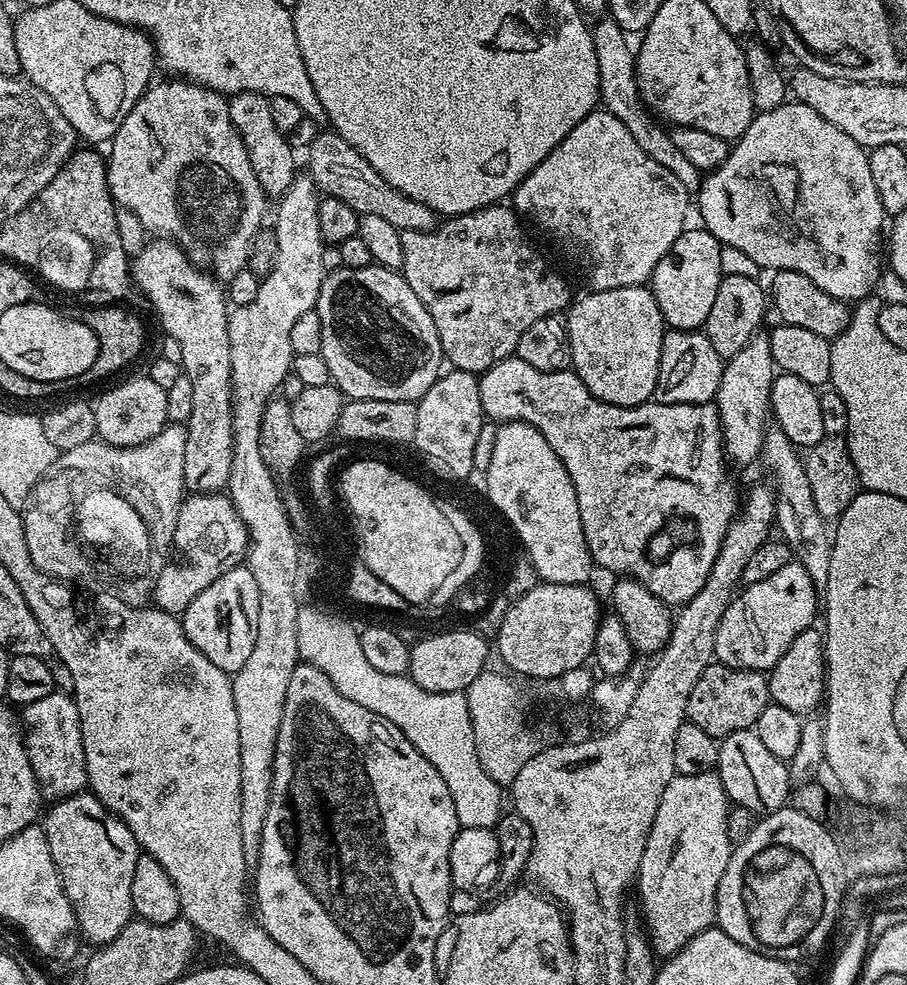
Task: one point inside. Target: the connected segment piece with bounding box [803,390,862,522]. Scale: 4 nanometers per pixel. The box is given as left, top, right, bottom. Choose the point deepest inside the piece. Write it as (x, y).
(834, 482)

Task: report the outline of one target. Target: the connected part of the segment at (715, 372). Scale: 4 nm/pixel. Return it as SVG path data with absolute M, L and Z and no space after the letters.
M665 331L662 338L662 354L658 366L658 382L654 400L657 404L710 404L722 378L725 361L710 346L710 338L703 331Z

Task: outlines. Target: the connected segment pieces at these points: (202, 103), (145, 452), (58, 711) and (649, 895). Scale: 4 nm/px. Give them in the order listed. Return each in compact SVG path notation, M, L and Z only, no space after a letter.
M168 78L165 81L165 84L156 82L149 87L148 91L141 96L140 101L130 110L130 114L126 114L122 126L118 126L115 136L112 137L110 141L112 149L106 152L108 189L111 190L112 198L119 207L134 210L134 214L138 214L138 222L142 222L145 233L178 244L197 268L207 270L216 277L217 281L229 282L239 271L247 269L250 246L256 235L262 230L263 224L260 223L264 220L264 211L267 210L268 204L270 208L270 200L264 195L262 186L254 174L254 166L250 166L250 154L246 150L234 122L230 122L230 110L225 93L203 88L200 84L194 84L183 78Z
M169 423L163 428L154 438L150 438L145 442L145 444L135 444L129 448L120 448L120 458L128 458L124 464L126 464L126 474L124 474L124 480L130 480L138 490L134 492L140 492L136 494L135 504L138 504L137 508L138 514L144 519L145 525L148 527L148 534L151 540L151 547L155 549L157 553L164 554L167 553L167 548L171 549L173 547L174 541L176 539L176 523L178 522L178 514L180 513L180 506L184 503L186 499L186 489L184 486L184 475L182 474L182 462L186 462L186 427L184 424L173 424Z
M57 690L46 698L38 698L38 702L23 705L22 712L24 749L28 752L30 766L41 793L45 797L52 796L51 799L57 801L85 791L88 788L88 771L75 699Z
M715 771L675 775L658 802L652 829L634 877L640 908L648 923L652 951L660 958L675 956L699 932L713 927L716 891L732 857L726 818L730 801Z

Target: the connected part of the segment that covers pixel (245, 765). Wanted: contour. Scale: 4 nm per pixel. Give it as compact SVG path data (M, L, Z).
M307 174L297 175L296 179L293 180L290 187L286 189L284 195L279 197L278 203L280 204L276 208L276 225L274 225L274 231L276 234L276 241L278 242L278 258L274 258L274 266L269 270L264 277L259 281L260 288L257 290L257 294L254 300L250 302L249 305L242 305L240 307L233 307L231 309L230 315L228 317L228 333L230 334L230 366L232 367L232 469L230 470L230 478L228 479L228 486L226 489L227 495L232 497L232 504L236 508L236 513L242 518L242 522L248 528L248 554L246 557L246 566L250 570L250 574L254 574L254 582L258 582L258 630L256 631L256 637L254 638L254 650L250 650L250 658L246 658L246 662L242 665L239 670L234 673L231 677L232 689L234 690L234 710L238 710L238 746L240 747L240 773L242 774L242 782L240 783L240 809L238 810L238 831L242 834L242 854L244 855L244 863L248 866L255 866L260 857L260 847L262 846L262 826L266 826L266 813L270 810L270 790L272 789L272 775L274 774L274 758L276 757L276 743L278 742L278 730L280 729L280 723L282 722L282 710L284 709L284 703L286 702L286 686L290 686L290 678L292 677L292 671L295 670L297 664L301 663L300 651L298 650L298 628L296 622L298 620L298 614L300 613L302 604L301 601L296 601L296 594L298 595L298 573L300 571L300 552L302 549L302 544L296 541L297 529L294 527L292 529L292 524L288 521L288 512L284 509L284 500L280 497L280 492L282 492L281 485L276 483L276 479L272 476L272 468L268 463L262 458L262 450L260 449L260 427L262 426L262 418L264 417L264 407L268 405L268 401L273 399L277 395L278 389L283 385L286 374L292 370L292 347L290 346L290 330L294 327L294 322L298 322L298 318L302 318L302 314L313 311L316 307L316 299L320 293L320 284L324 281L326 273L322 270L322 250L326 247L323 240L320 238L320 227L318 226L318 206L320 205L322 196L318 191L315 182L312 181L311 176Z

